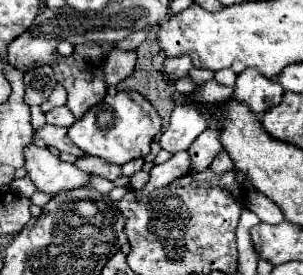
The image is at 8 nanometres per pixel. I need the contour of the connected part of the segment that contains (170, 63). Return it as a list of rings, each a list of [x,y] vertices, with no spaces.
[[[180,56],[180,58],[166,58],[164,66],[160,70],[160,74],[166,80],[180,80],[188,74],[188,70],[192,68],[192,60],[188,60],[188,56]]]

